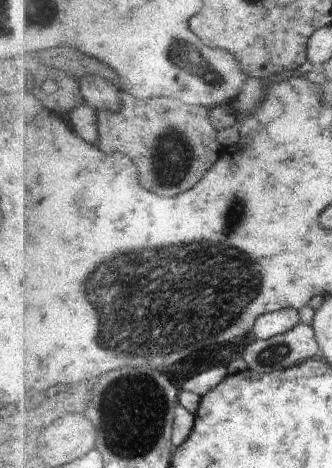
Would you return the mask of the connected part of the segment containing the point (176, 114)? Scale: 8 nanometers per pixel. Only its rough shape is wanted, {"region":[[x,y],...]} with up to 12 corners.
{"region":[[174,97],[104,112],[104,148],[128,152],[160,196],[220,160],[210,109]]}

